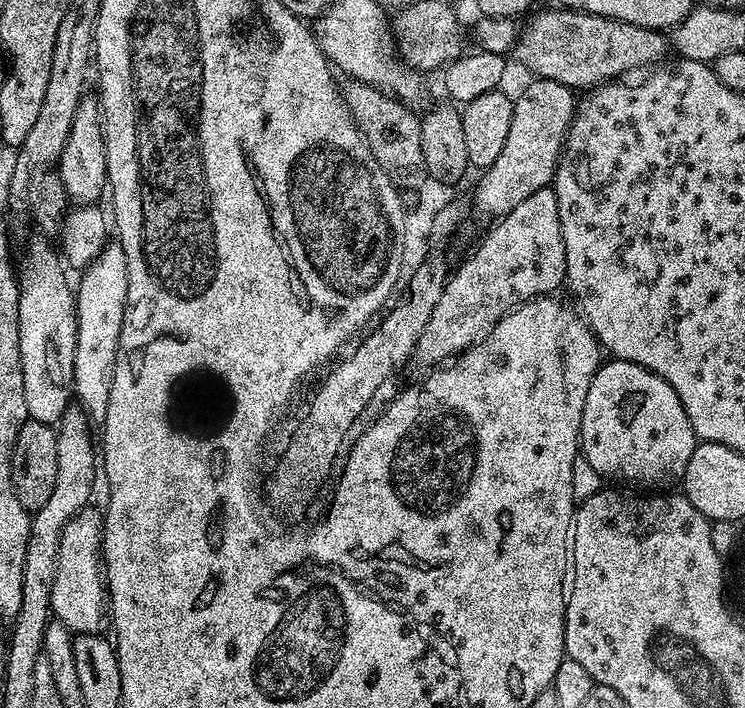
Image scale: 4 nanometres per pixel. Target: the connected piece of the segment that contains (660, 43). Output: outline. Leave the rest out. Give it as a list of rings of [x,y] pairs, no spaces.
[[[557,8],[538,13],[525,28],[523,25],[519,29],[514,55],[520,59],[522,67],[532,71],[533,77],[562,82],[573,90],[587,90],[627,77],[624,75],[635,68],[651,69],[670,52],[663,31],[634,26],[609,16]]]

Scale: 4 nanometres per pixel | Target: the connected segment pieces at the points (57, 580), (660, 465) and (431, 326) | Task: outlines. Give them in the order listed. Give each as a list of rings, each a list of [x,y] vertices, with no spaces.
[[[89,506],[84,508],[74,517],[70,522],[66,522],[66,526],[62,530],[60,535],[60,541],[58,542],[58,566],[56,567],[56,573],[54,574],[54,586],[52,587],[52,616],[55,619],[61,620],[68,629],[74,633],[99,633],[100,627],[105,627],[106,624],[106,576],[102,571],[102,533],[104,531],[104,518],[99,511],[95,512],[95,507]]]
[[[612,358],[601,363],[586,394],[579,447],[584,461],[594,466],[599,476],[608,482],[621,480],[624,483],[621,485],[631,486],[636,490],[671,489],[668,488],[671,484],[679,485],[683,481],[686,462],[690,462],[690,454],[694,454],[697,443],[694,430],[690,426],[690,418],[686,418],[686,410],[678,394],[674,394],[672,387],[662,377],[634,362]]]
[[[551,187],[538,190],[534,194],[530,194],[530,198],[526,198],[526,202],[518,202],[518,206],[514,206],[514,210],[510,210],[505,216],[499,217],[495,221],[496,224],[488,232],[488,237],[477,246],[472,252],[472,257],[457,270],[447,277],[447,284],[445,284],[442,290],[441,297],[438,299],[438,304],[434,306],[433,313],[430,314],[429,321],[426,322],[426,326],[422,330],[422,334],[416,342],[416,349],[414,351],[415,359],[420,359],[424,364],[432,364],[428,366],[440,366],[445,362],[451,361],[453,358],[460,355],[466,348],[472,347],[493,324],[497,324],[507,312],[511,312],[520,304],[525,304],[527,300],[534,300],[538,296],[546,296],[555,293],[556,287],[563,285],[566,280],[566,250],[562,246],[562,226],[558,222],[558,198]]]

